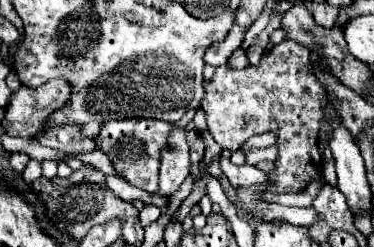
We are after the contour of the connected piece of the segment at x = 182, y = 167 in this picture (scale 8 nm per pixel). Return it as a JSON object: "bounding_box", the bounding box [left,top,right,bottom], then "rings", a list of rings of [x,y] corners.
{"bounding_box":[158,128,190,198],"rings":[[[176,128],[172,130],[172,150],[162,152],[162,166],[160,166],[160,188],[158,194],[170,198],[174,192],[180,190],[180,184],[190,174],[190,156],[186,144],[186,130]]]}

